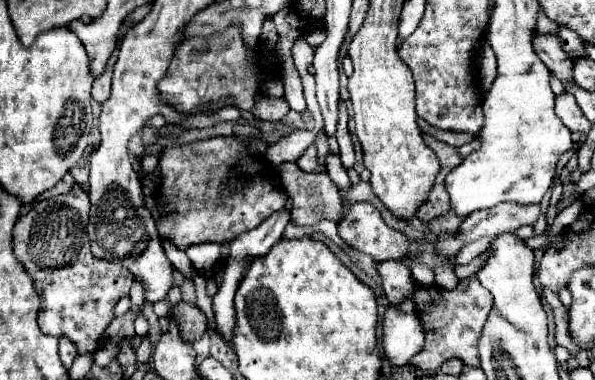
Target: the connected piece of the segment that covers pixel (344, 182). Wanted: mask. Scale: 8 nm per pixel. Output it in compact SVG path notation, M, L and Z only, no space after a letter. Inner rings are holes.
M331 151L327 155L326 169L331 180L337 185L340 191L349 189L350 180L346 170L343 168L339 156L333 155Z

